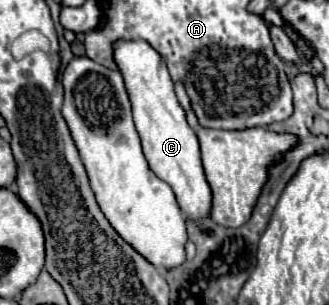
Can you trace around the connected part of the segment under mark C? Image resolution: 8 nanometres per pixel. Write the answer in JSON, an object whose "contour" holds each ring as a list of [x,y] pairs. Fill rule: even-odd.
{"contour":[[[146,40],[118,42],[114,50],[114,58],[124,76],[126,90],[132,102],[136,130],[142,138],[142,150],[152,172],[160,180],[170,184],[170,188],[176,194],[180,210],[188,218],[196,222],[204,222],[204,218],[208,218],[212,210],[212,190],[208,186],[208,180],[204,178],[198,138],[194,130],[188,126],[184,110],[176,100],[174,82],[170,80],[164,60]]]}

